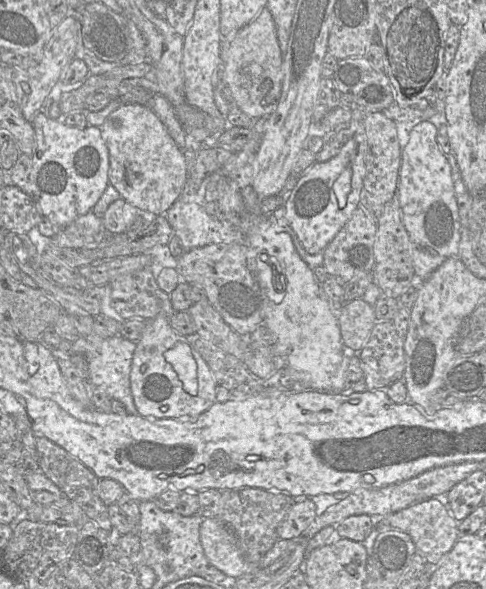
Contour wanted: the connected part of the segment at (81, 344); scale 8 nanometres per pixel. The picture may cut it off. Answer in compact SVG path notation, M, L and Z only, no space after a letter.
M80 336L72 345L74 354L82 355L86 359L88 378L90 378L91 383L110 397L123 403L128 414L137 415L137 409L130 389L130 372L137 343L120 336L114 336L105 339L101 347L97 349Z

